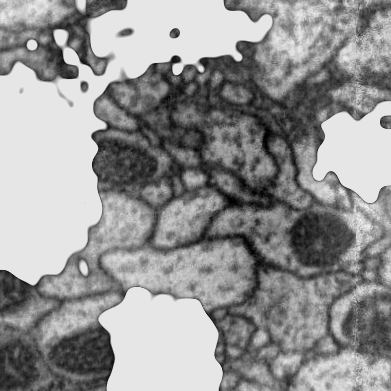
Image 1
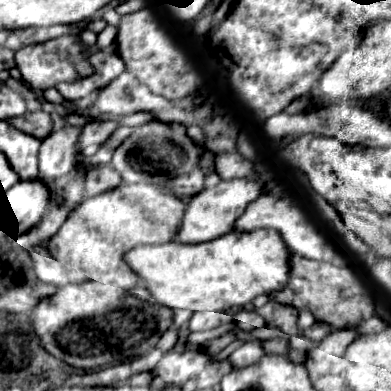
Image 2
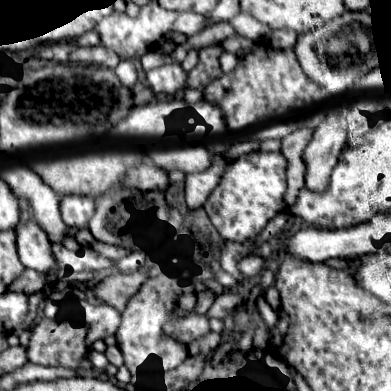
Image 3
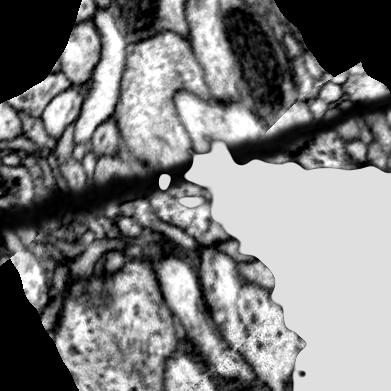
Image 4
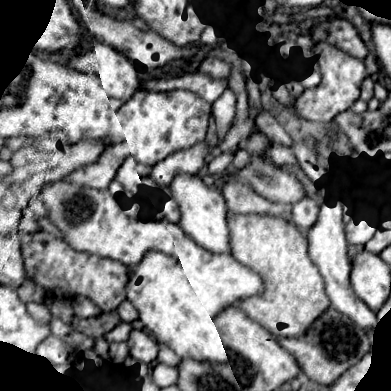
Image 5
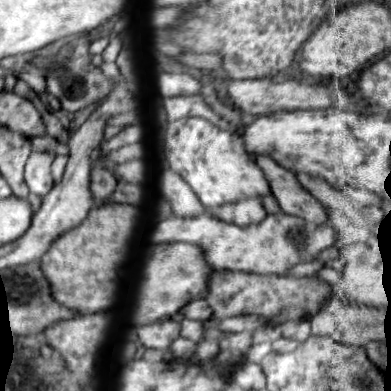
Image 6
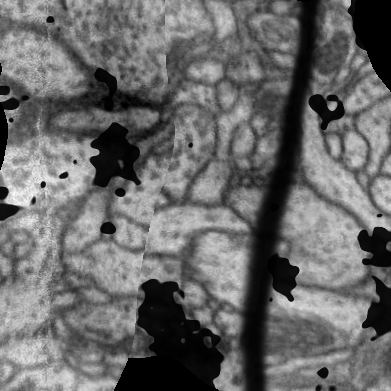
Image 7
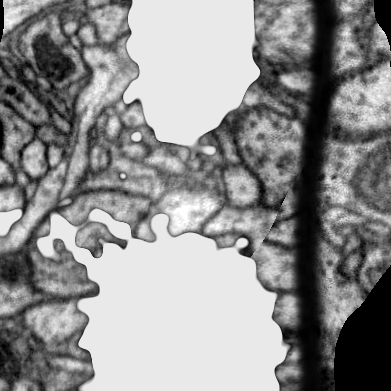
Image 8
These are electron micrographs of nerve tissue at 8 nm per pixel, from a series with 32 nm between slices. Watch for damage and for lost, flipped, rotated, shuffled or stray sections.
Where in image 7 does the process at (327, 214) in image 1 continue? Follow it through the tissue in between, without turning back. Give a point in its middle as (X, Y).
(117, 270)

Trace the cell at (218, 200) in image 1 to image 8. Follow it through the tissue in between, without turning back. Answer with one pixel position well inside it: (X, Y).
(178, 213)

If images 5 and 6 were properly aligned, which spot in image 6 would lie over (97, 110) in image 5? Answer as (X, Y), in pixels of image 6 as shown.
(317, 140)

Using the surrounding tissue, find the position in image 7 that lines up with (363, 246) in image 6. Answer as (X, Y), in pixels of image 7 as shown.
(31, 269)

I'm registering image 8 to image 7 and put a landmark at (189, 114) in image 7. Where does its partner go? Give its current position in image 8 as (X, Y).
(258, 116)

